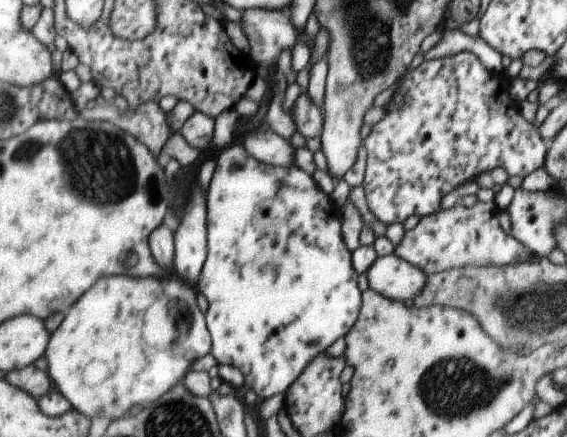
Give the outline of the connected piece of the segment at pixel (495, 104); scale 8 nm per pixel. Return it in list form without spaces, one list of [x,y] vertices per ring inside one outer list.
[[[465,50],[463,52],[457,52],[453,56],[447,56],[447,58],[424,60],[417,67],[414,67],[413,70],[409,70],[409,74],[405,74],[405,78],[401,80],[401,85],[397,84],[397,88],[393,88],[391,100],[383,107],[383,118],[377,124],[371,126],[371,130],[365,136],[364,142],[366,160],[361,186],[365,194],[367,208],[379,222],[387,225],[391,223],[402,223],[409,216],[423,217],[433,215],[433,212],[439,211],[439,202],[441,202],[441,198],[447,192],[451,192],[453,188],[457,188],[461,184],[473,181],[475,176],[479,176],[484,172],[491,173],[493,168],[503,168],[508,176],[517,176],[517,178],[524,179],[527,174],[531,174],[533,170],[537,170],[541,164],[544,164],[545,152],[548,151],[545,150],[545,144],[543,144],[540,134],[537,134],[537,128],[533,124],[525,122],[523,116],[519,114],[517,104],[507,94],[507,82],[501,76],[495,76],[495,74],[487,72],[487,69],[481,66],[479,62],[479,58],[475,58],[475,53],[469,54]]]

